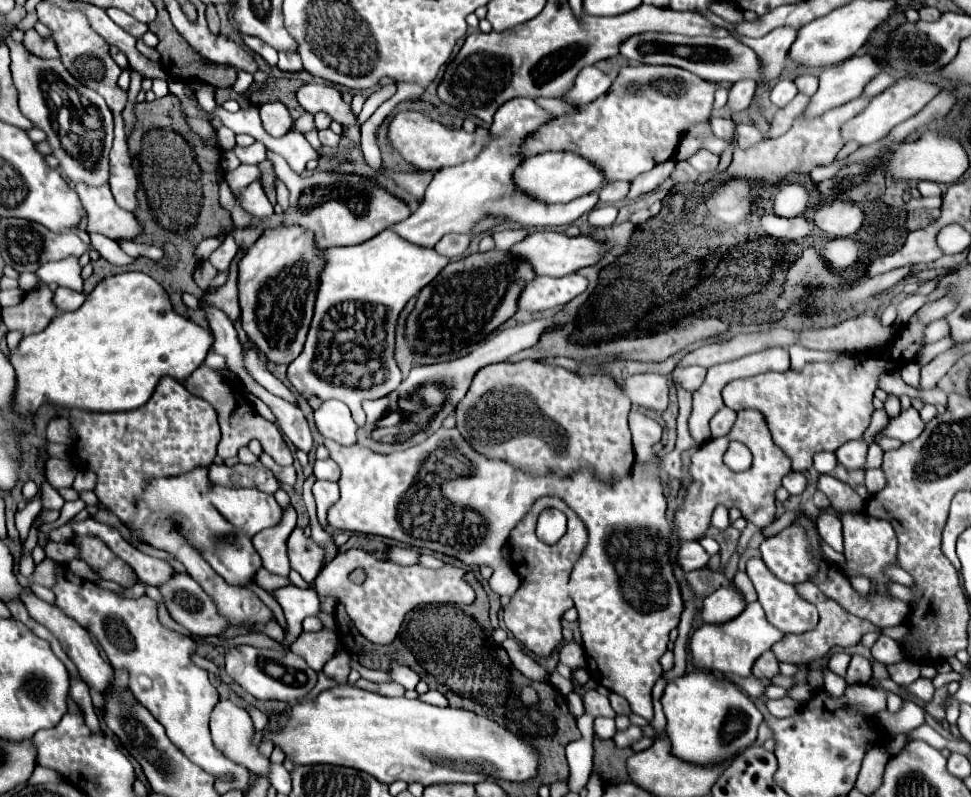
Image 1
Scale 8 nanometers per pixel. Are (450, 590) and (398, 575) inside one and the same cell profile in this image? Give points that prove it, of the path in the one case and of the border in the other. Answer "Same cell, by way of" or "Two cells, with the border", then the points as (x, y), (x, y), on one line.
Same cell, by way of (426, 583)

